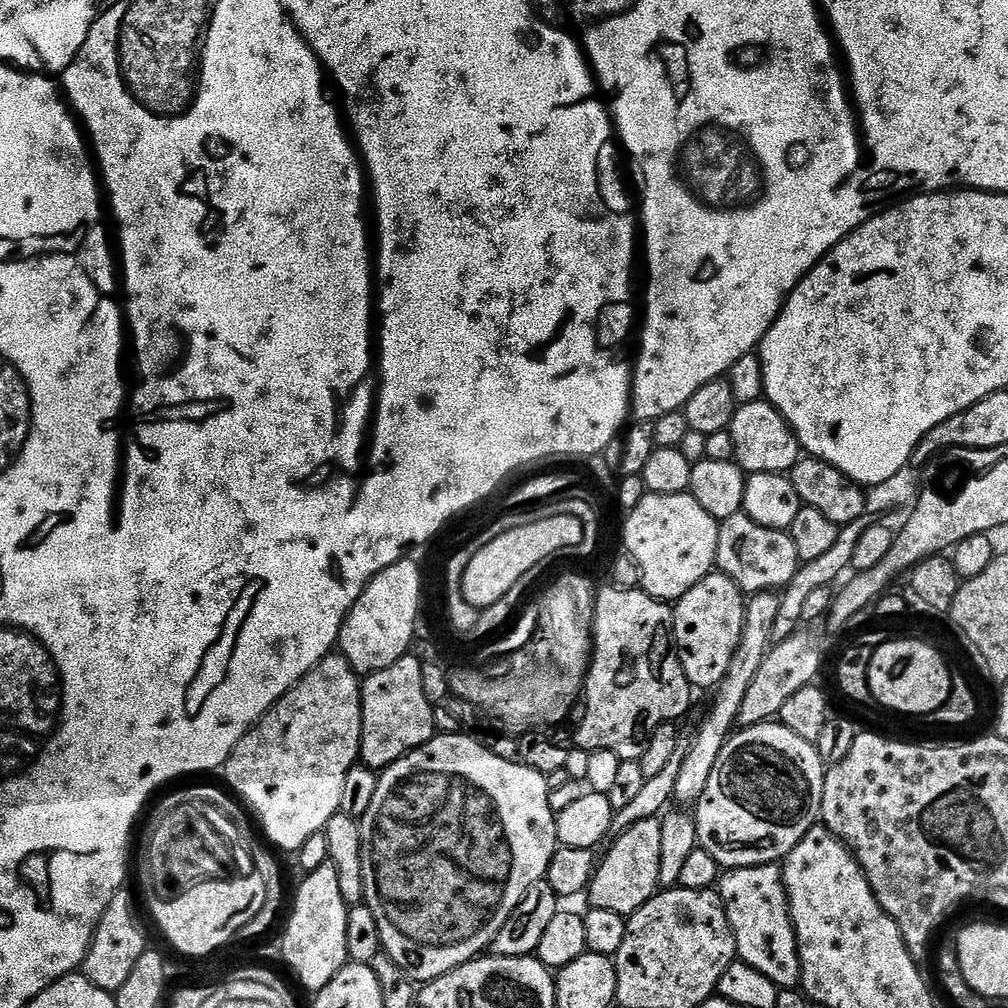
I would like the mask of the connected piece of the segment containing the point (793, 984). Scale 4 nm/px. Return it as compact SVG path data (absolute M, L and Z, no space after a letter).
M779 863L759 864L753 868L733 868L725 871L718 881L718 891L732 933L736 939L736 955L744 963L754 966L766 978L770 978L779 989L799 989L802 981L800 978L800 951L796 945L796 931L792 925L792 916L788 913L788 891L784 888L784 873Z

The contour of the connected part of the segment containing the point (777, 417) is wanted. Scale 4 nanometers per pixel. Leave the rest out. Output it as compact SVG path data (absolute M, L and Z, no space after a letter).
M761 398L741 404L737 407L732 427L734 438L734 460L746 474L788 474L793 466L802 459L800 439L792 432L792 428L784 420L784 416L775 406Z

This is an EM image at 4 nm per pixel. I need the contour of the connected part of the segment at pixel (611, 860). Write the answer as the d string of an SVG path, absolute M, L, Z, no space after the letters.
M653 818L630 826L607 845L608 853L597 863L592 883L586 889L588 904L598 910L614 910L625 918L650 902L661 887L659 863L662 857L661 821Z

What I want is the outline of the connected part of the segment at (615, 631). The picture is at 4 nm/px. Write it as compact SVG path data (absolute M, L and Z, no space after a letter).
M607 586L608 588L599 589L596 592L596 622L594 625L594 651L592 654L592 663L588 665L588 675L584 681L582 689L582 708L584 704L584 717L580 720L580 725L576 728L576 744L581 748L584 754L597 752L598 750L610 750L618 754L621 760L639 760L646 750L648 739L652 737L652 732L659 724L679 721L679 716L684 716L688 712L688 707L692 704L692 695L694 689L688 683L686 674L682 670L682 662L676 657L674 647L674 637L672 634L673 609L665 601L656 600L650 594L646 594L640 588L617 588Z

